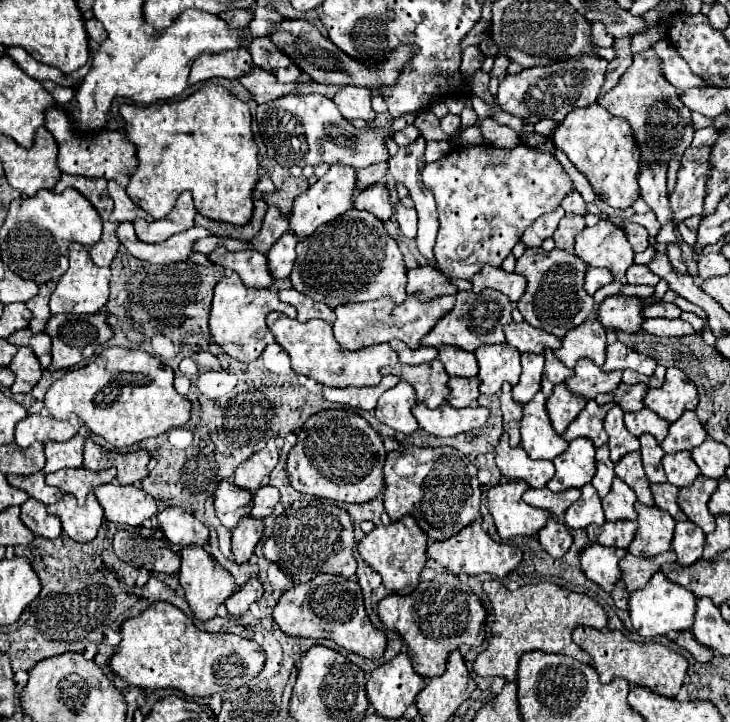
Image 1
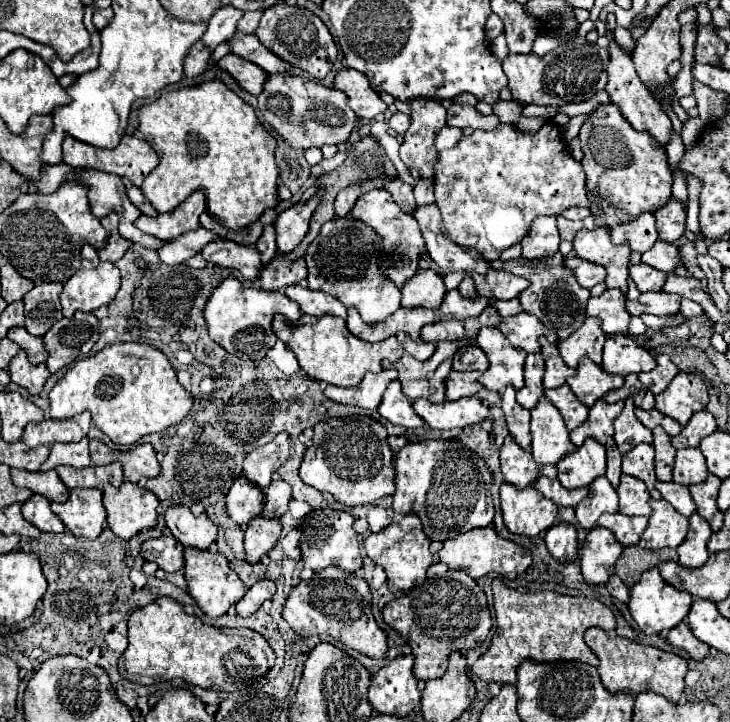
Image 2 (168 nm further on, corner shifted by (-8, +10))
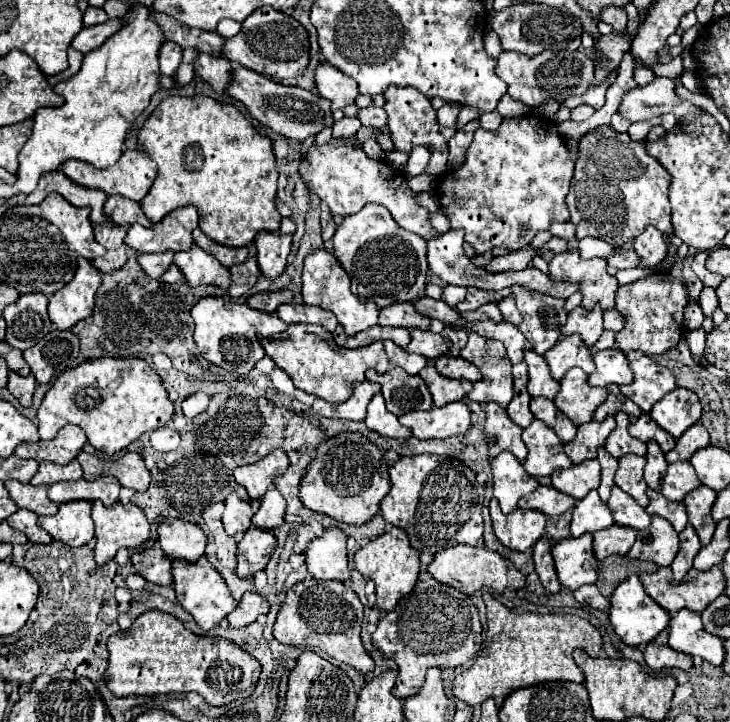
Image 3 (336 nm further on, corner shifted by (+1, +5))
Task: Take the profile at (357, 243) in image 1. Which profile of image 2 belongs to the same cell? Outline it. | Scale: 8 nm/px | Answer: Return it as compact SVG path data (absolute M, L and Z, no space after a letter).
M350 214L330 220L322 226L318 238L308 246L304 256L308 264L308 288L326 292L344 306L356 308L366 324L386 320L400 308L400 290L392 288L392 282L380 276L380 270L376 268L378 250L380 240L366 224L352 220Z

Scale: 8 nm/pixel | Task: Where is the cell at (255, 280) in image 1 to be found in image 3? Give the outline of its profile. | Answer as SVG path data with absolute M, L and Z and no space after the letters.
M193 245L189 251L175 253L175 265L185 275L185 281L193 287L197 285L219 285L223 289L231 287L231 275L225 265L219 265L211 253Z

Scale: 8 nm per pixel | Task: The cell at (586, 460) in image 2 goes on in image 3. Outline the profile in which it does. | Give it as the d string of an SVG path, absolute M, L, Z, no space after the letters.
M583 461L579 465L571 465L569 469L559 469L551 475L553 487L571 495L575 499L583 499L591 489L599 487L599 461Z

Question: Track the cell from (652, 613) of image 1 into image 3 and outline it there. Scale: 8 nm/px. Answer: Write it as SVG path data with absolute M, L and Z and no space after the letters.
M631 575L629 579L625 579L611 595L611 609L609 609L609 621L615 627L615 633L623 639L623 643L627 645L643 645L653 641L667 625L669 625L671 615L667 611L663 611L663 607L659 607L643 589L643 583L639 581L639 575Z

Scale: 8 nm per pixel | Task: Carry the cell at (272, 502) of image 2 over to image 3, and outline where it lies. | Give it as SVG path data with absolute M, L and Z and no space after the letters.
M269 489L263 499L259 511L253 515L253 525L259 529L275 529L283 523L285 515L285 499L277 489Z

